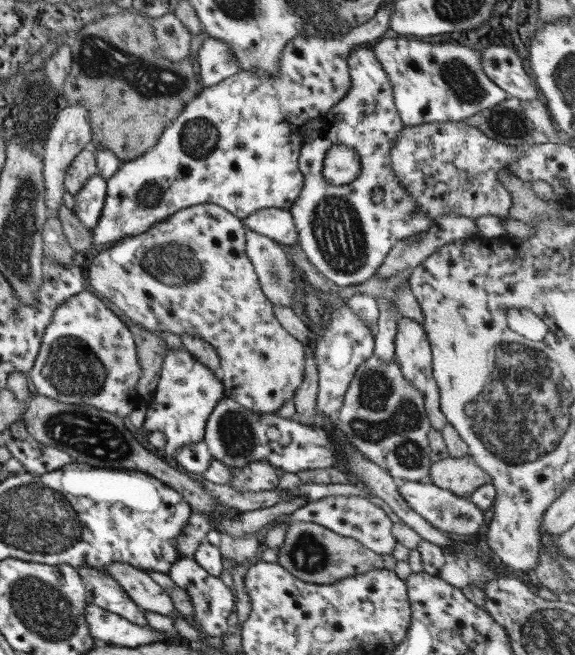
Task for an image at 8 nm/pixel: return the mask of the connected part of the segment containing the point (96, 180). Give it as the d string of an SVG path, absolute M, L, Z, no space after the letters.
M100 175L88 178L80 192L74 196L76 216L92 231L102 214L107 192L107 181Z

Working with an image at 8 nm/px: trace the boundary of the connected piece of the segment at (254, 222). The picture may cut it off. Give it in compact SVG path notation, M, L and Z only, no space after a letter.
M268 208L256 210L254 214L242 219L246 228L278 241L286 249L300 246L298 230L289 210Z

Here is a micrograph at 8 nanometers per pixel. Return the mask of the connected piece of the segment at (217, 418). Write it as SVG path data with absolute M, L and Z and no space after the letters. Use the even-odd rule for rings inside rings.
M227 396L222 397L220 402L214 407L210 418L206 422L206 426L203 442L207 444L210 455L230 469L240 469L249 463L261 461L272 466L272 469L298 473L303 470L334 468L336 461L339 459L338 456L336 457L336 451L338 450L334 447L336 442L330 440L330 434L322 426L306 426L306 424L300 424L295 417L287 419L281 417L278 413L258 414ZM270 424L274 424L280 430L280 440L278 442L272 442L266 435L266 429Z

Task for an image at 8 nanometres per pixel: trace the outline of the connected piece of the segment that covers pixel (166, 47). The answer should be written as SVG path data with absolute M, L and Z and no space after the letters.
M173 11L153 20L151 26L154 34L156 34L157 44L164 52L164 58L168 58L172 62L180 62L180 60L189 57L192 34L175 16Z

